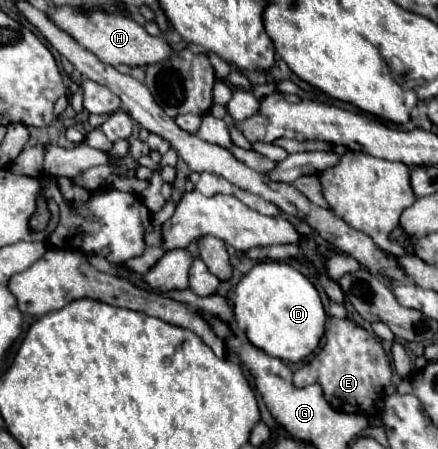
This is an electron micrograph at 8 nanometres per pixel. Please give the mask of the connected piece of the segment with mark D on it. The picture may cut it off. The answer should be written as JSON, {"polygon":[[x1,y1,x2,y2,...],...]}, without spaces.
{"polygon":[[283,261,257,263,235,289,237,331,271,357,297,363,313,353,325,331,327,315,315,285]]}

